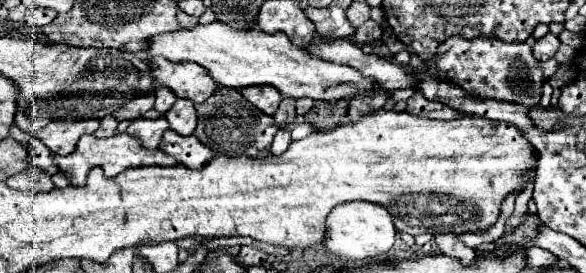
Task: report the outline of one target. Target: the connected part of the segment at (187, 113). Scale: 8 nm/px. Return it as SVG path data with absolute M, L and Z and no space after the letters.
M176 100L174 106L164 114L164 118L170 122L170 128L180 136L190 136L198 124L192 100Z

